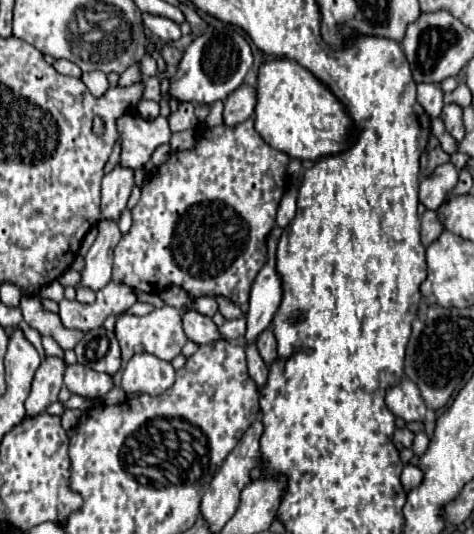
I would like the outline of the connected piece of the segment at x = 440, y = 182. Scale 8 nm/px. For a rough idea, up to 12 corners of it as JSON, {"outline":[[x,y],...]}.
{"outline":[[452,162],[422,180],[420,202],[436,210],[458,182]]}

